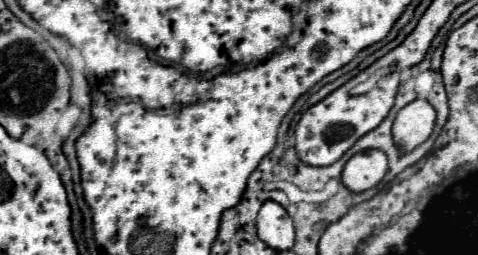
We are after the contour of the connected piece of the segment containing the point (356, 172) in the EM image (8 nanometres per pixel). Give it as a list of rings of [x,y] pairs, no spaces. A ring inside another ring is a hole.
[[[378,149],[374,151],[364,151],[364,153],[356,153],[346,165],[344,171],[340,175],[342,183],[354,191],[366,191],[372,189],[374,185],[378,185],[382,181],[382,177],[386,175],[388,163],[386,163],[386,155]]]

